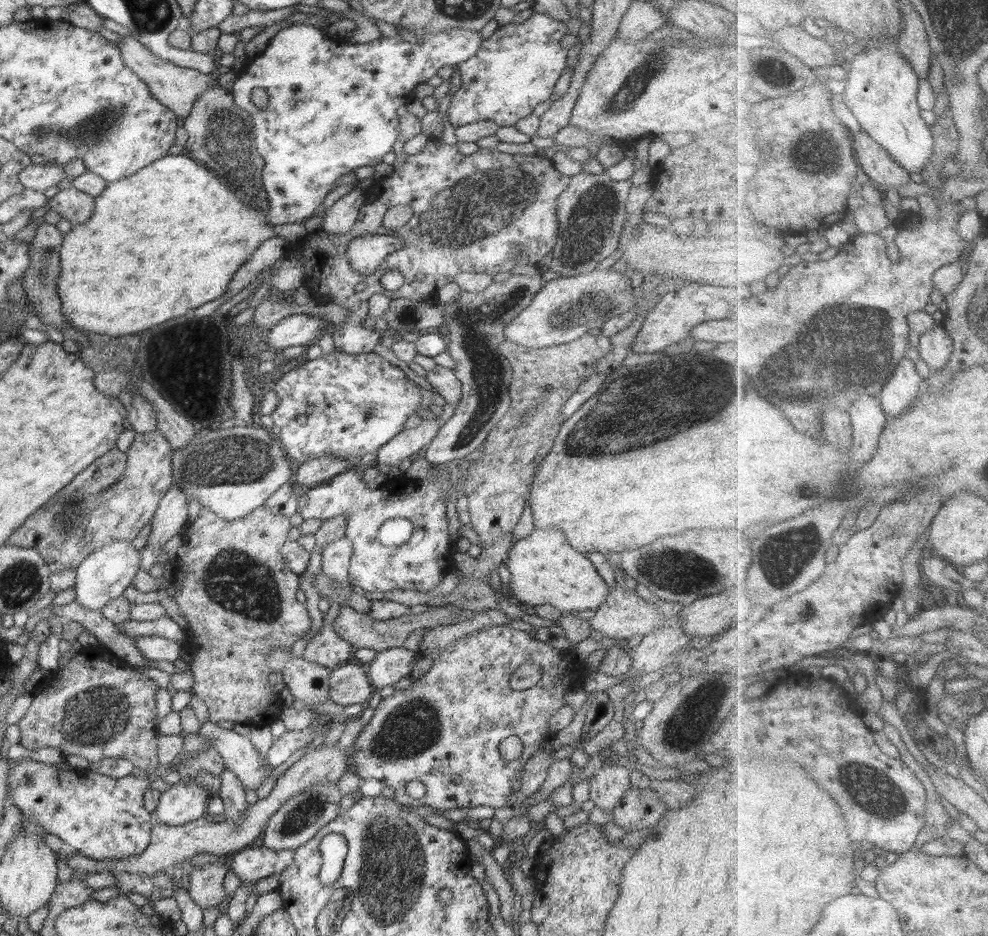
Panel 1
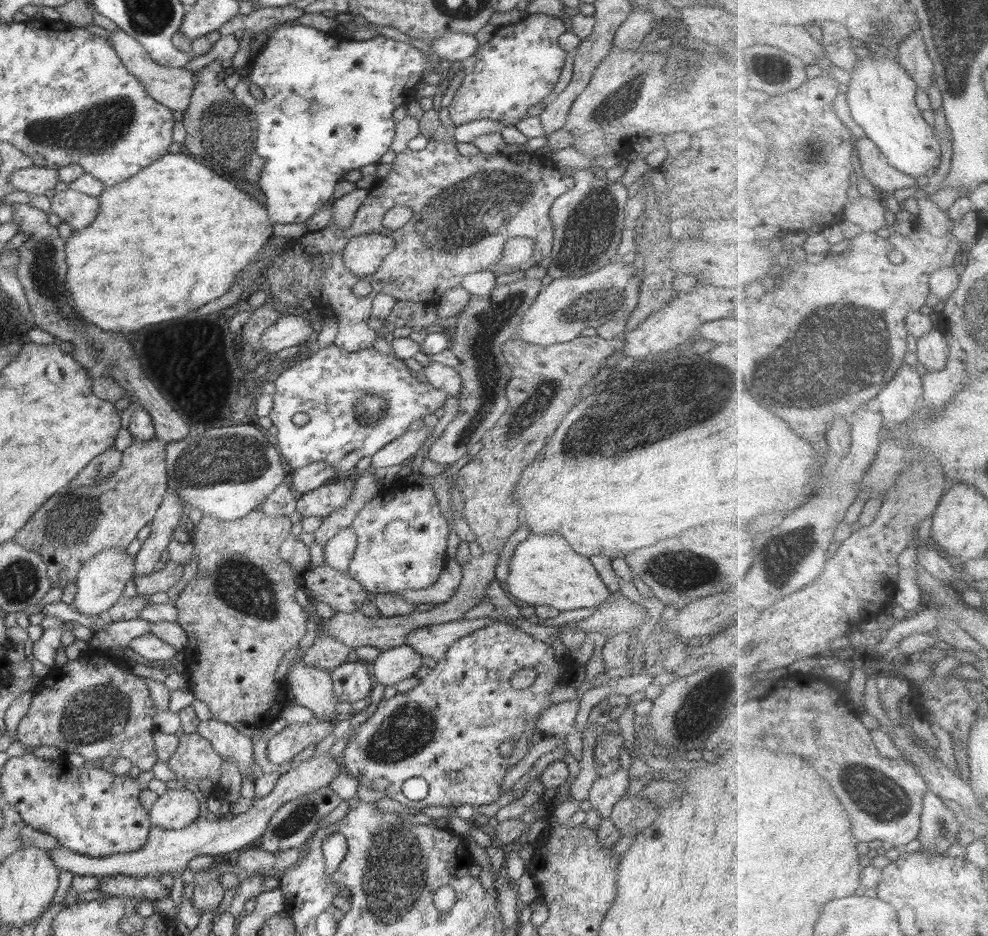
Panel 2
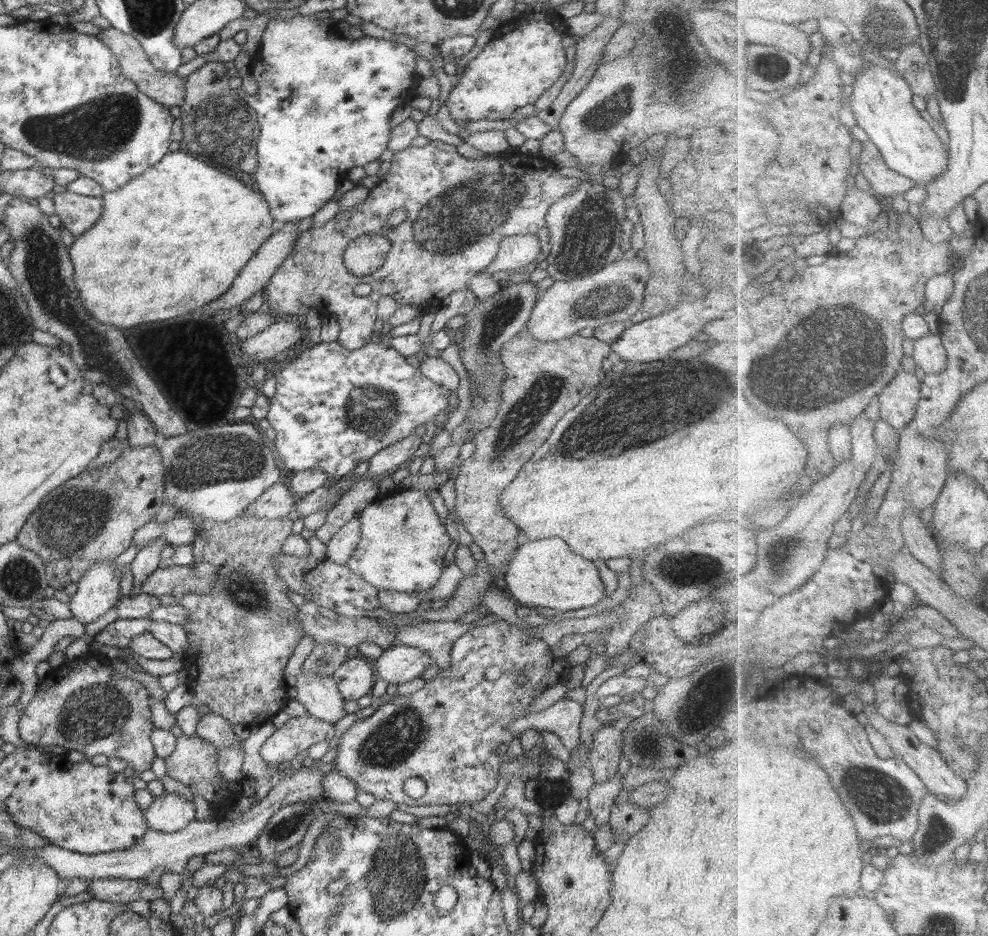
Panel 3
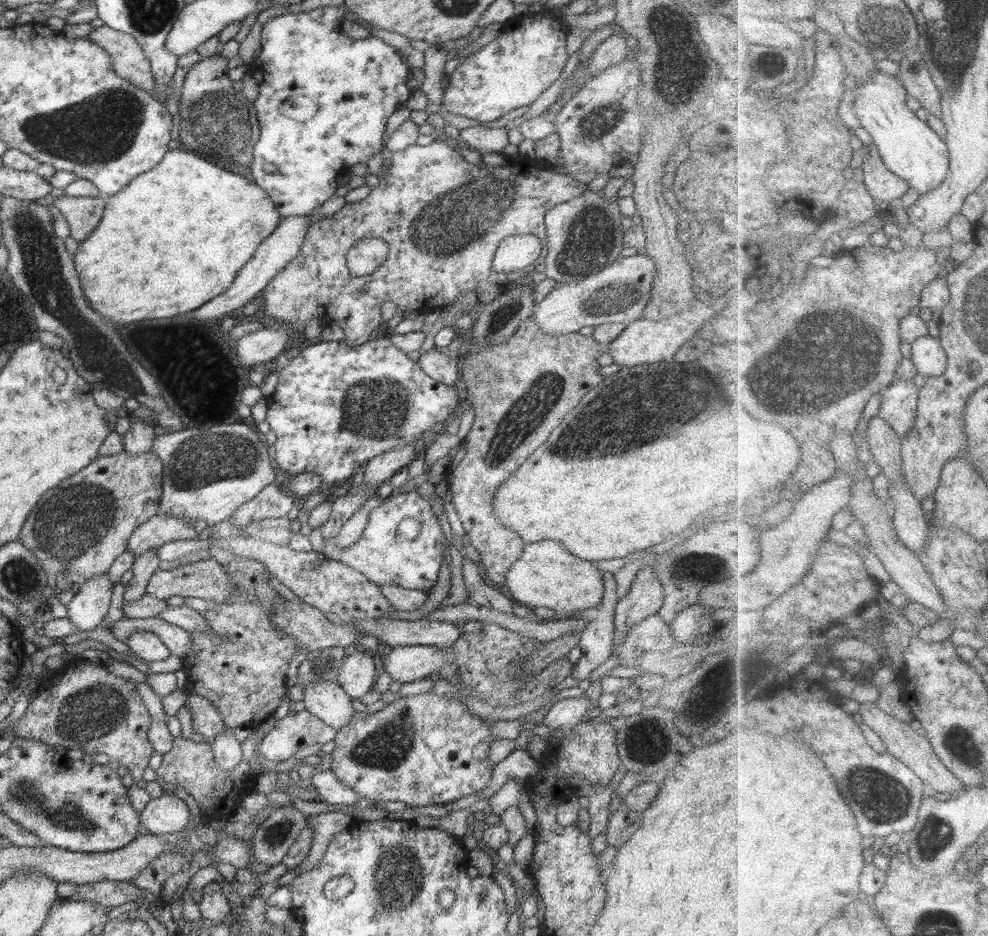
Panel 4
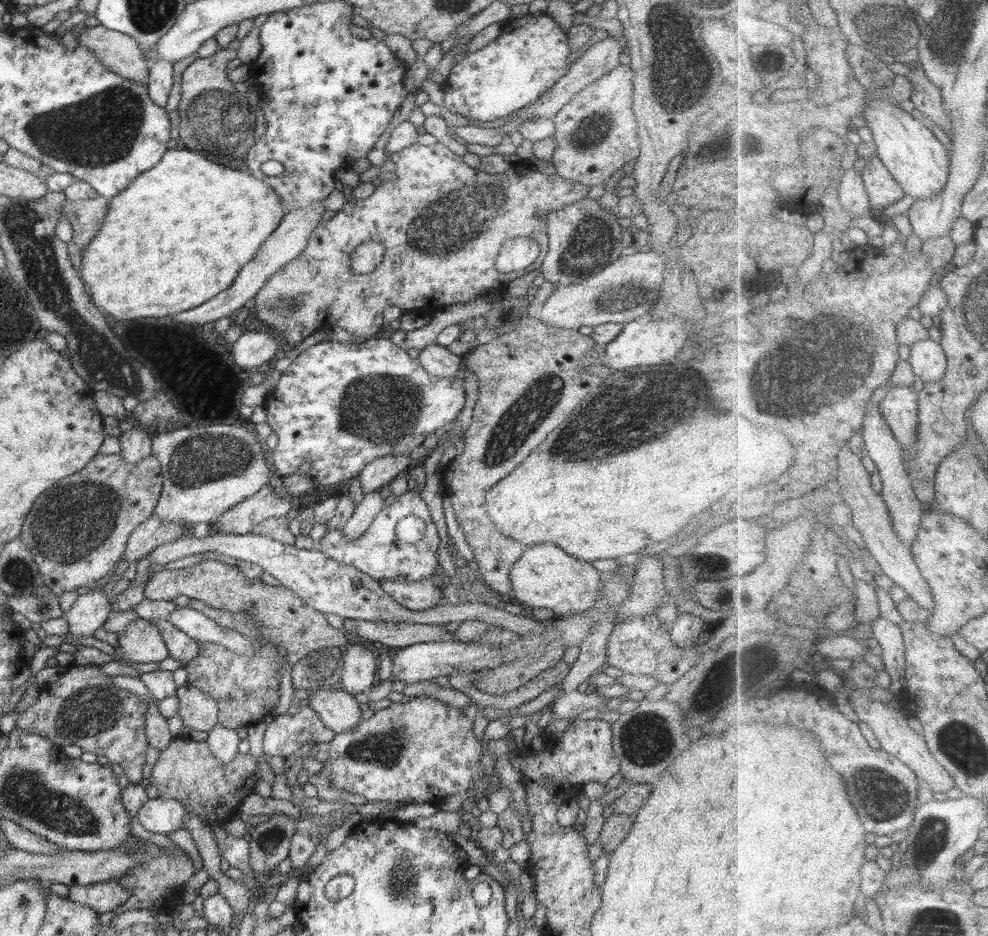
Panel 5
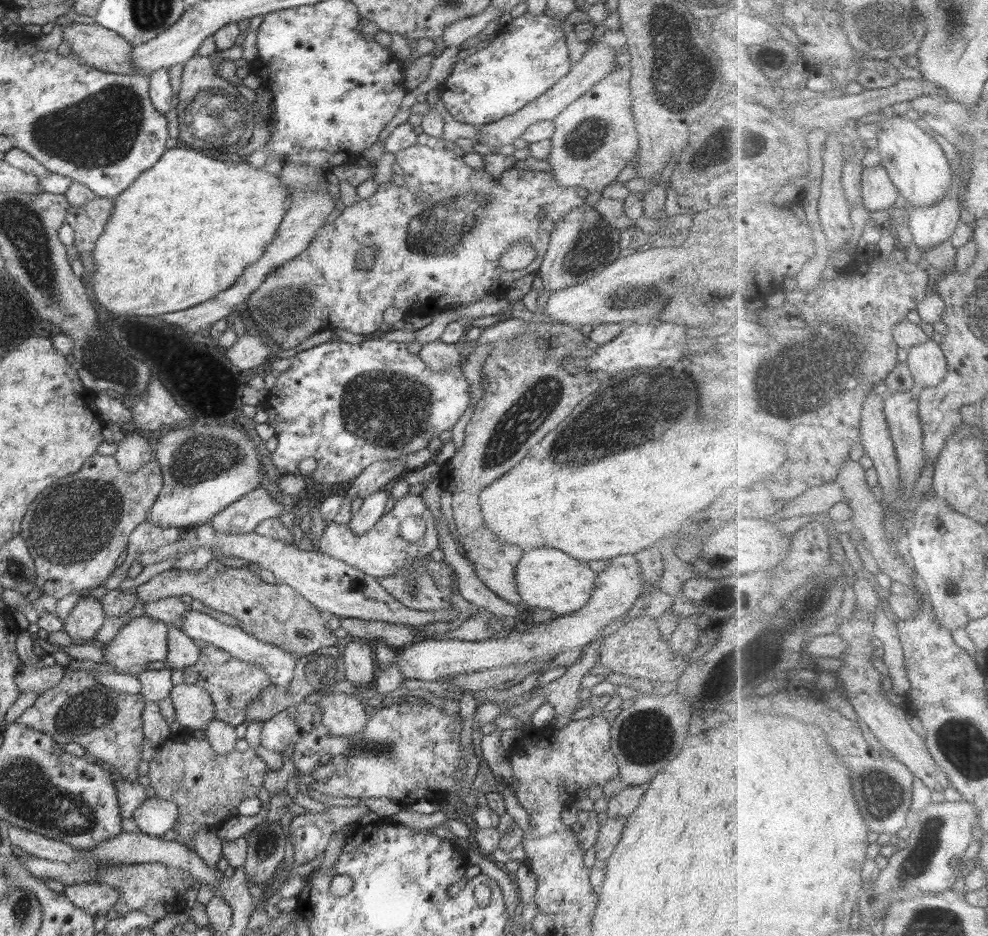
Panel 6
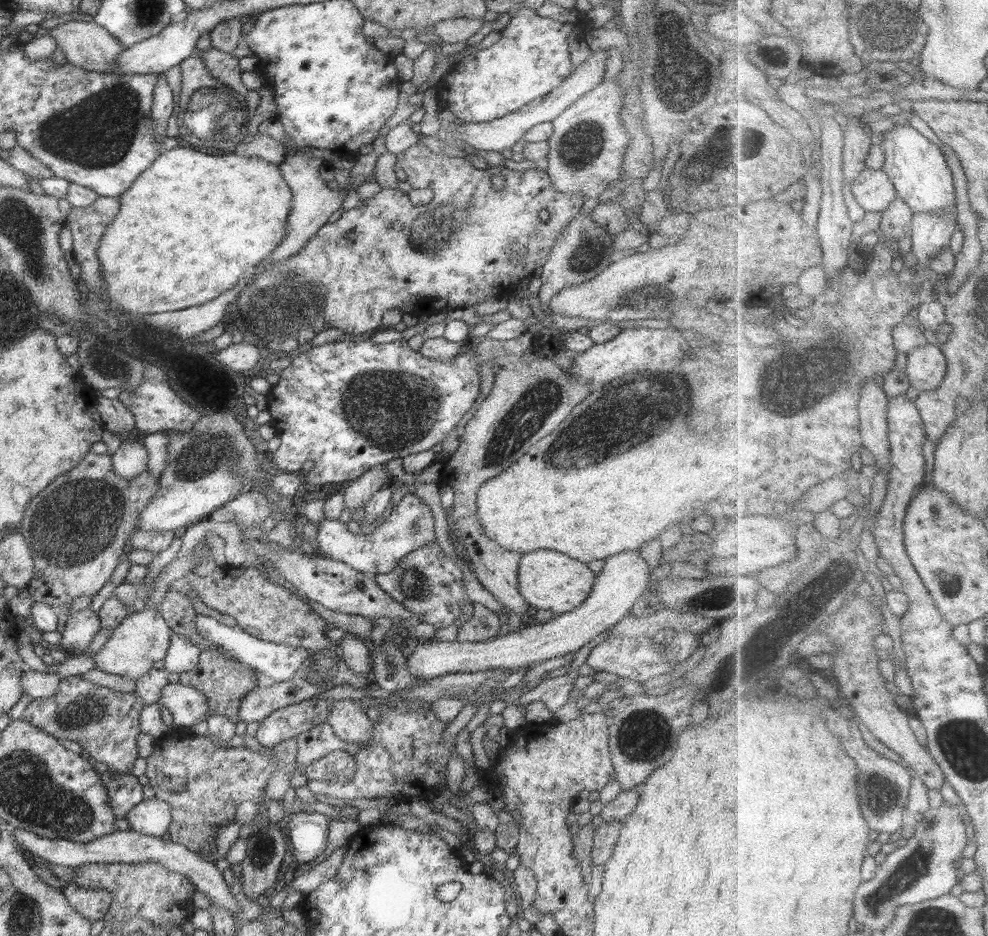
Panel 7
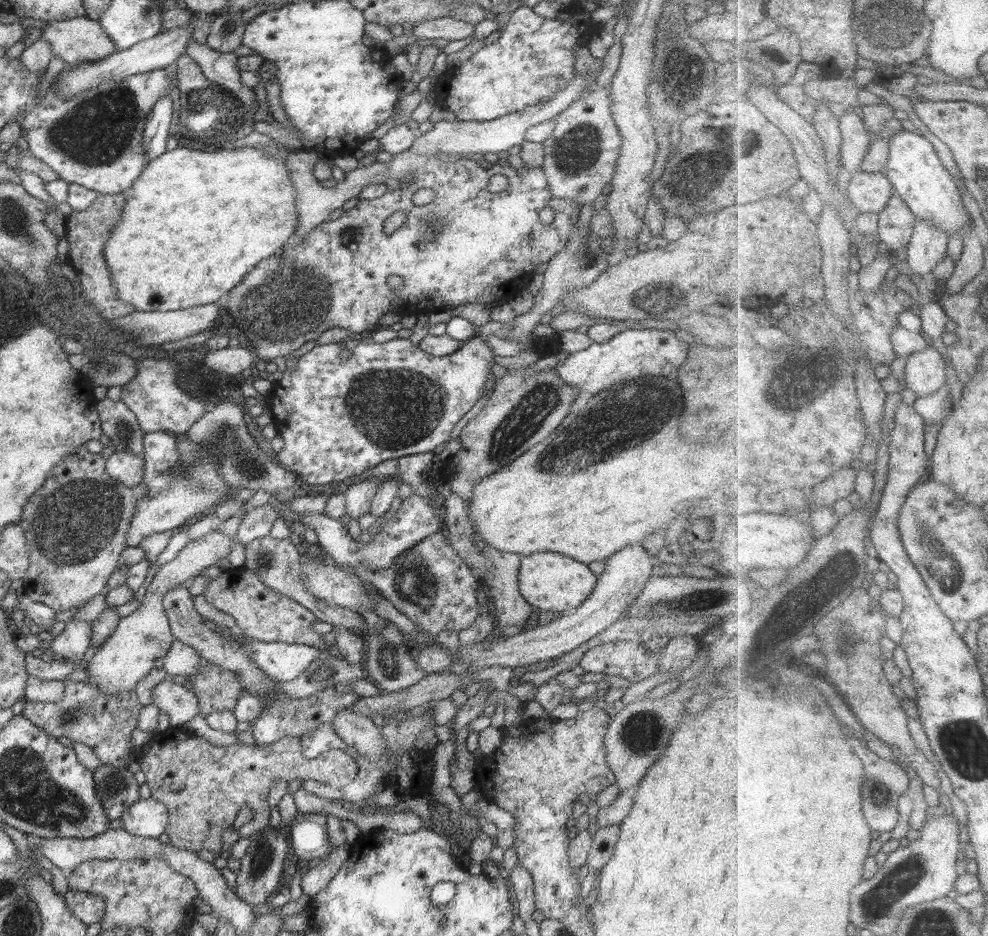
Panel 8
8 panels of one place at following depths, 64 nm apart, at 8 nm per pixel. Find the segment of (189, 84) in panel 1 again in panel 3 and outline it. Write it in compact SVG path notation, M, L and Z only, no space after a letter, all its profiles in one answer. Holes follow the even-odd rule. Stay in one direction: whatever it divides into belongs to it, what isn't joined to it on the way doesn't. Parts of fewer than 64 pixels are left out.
M108 27L102 29L102 31L96 36L100 37L108 50L111 50L116 57L118 57L118 63L120 63L120 73L124 77L130 79L130 81L136 83L138 90L143 94L146 94L149 98L152 98L155 102L163 104L164 106L182 106L186 97L186 77L182 78L178 76L176 71L160 71L154 67L150 59L147 57L145 50L140 45L140 42L136 40L130 34L124 34L124 32Z

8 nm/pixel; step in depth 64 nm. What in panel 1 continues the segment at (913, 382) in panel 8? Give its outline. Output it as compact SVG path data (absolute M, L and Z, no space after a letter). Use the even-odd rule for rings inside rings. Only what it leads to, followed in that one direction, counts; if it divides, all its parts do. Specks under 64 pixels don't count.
M943 324L921 335L919 349L932 371L940 372L951 364L955 354L954 338Z

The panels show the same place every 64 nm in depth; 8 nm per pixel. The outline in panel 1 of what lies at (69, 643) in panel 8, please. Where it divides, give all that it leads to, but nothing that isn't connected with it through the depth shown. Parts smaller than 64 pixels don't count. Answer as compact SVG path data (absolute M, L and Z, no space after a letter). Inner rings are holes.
M118 539L86 555L76 569L75 601L82 607L101 611L102 607L106 607L110 601L122 596L124 590L133 584L135 575L141 570L140 552L140 549L132 545L132 541Z

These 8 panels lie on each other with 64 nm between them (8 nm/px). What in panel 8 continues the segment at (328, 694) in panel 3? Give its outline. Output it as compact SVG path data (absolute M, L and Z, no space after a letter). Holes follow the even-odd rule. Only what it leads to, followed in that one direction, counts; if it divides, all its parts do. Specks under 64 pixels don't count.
M350 706L338 711L331 723L335 733L348 746L366 755L370 761L376 761L382 755L386 744L380 734L380 728L372 722L372 718L356 713Z

